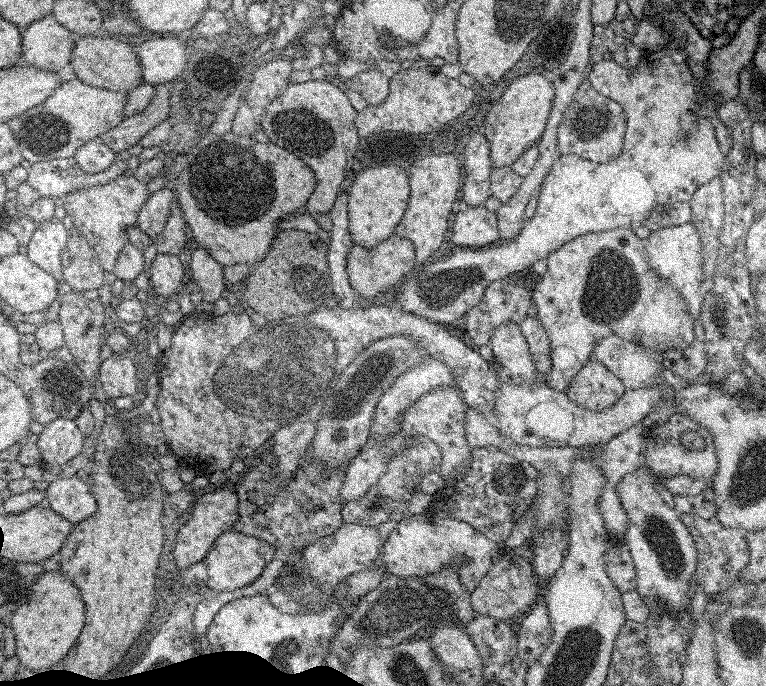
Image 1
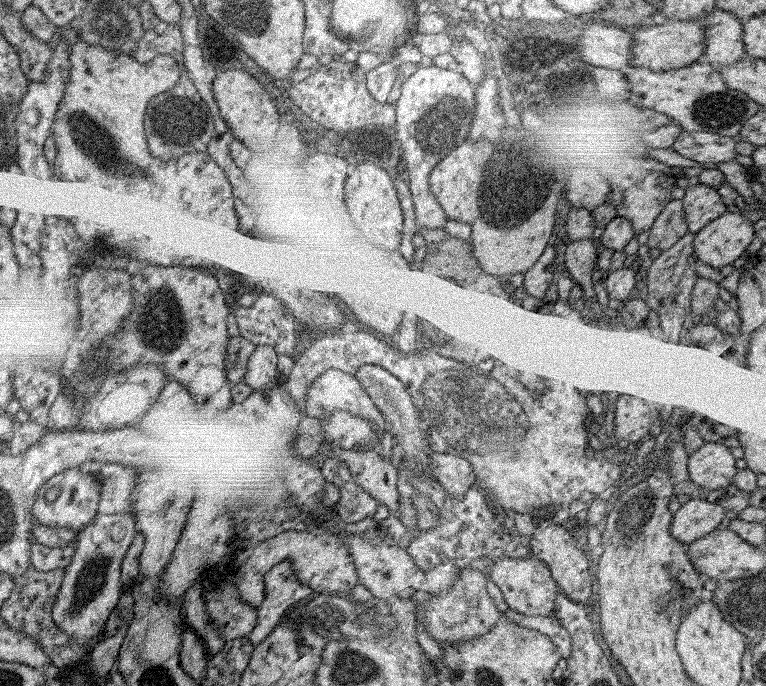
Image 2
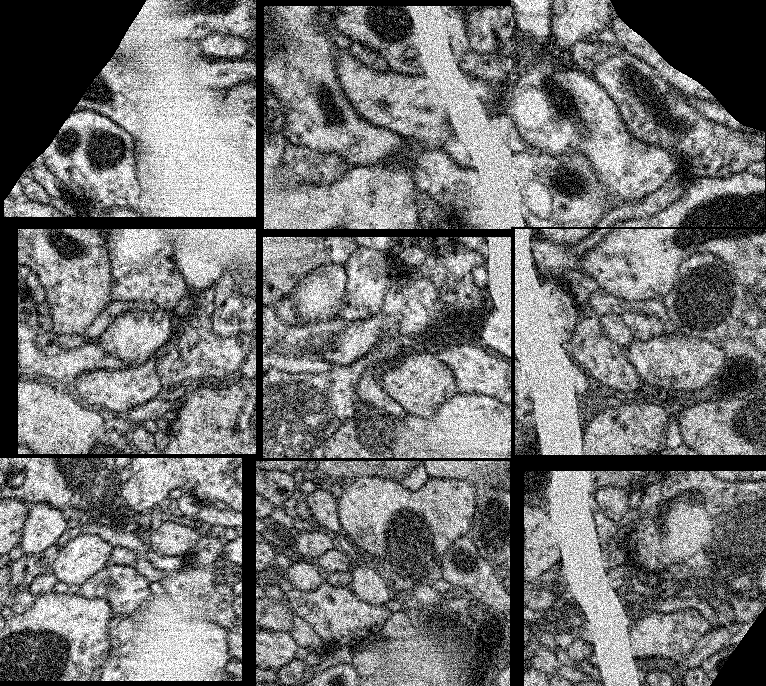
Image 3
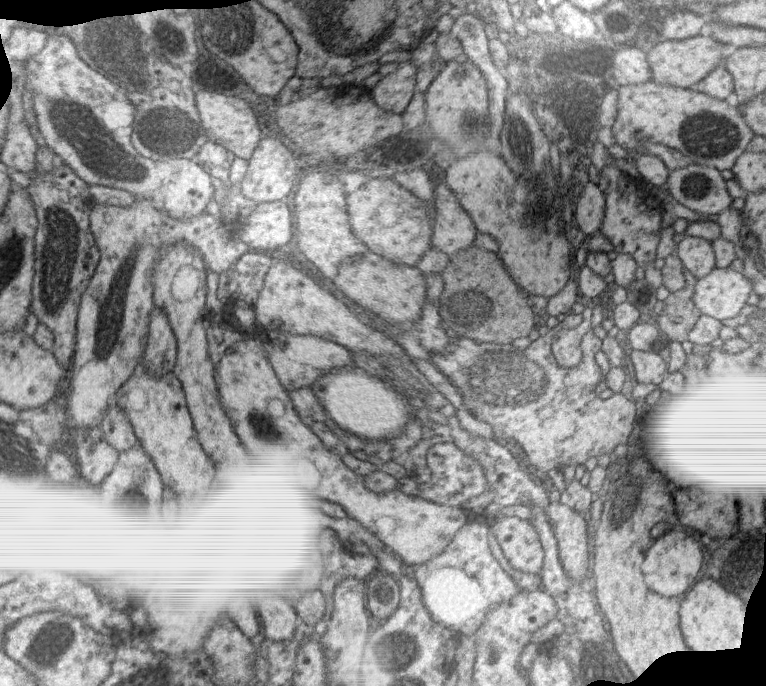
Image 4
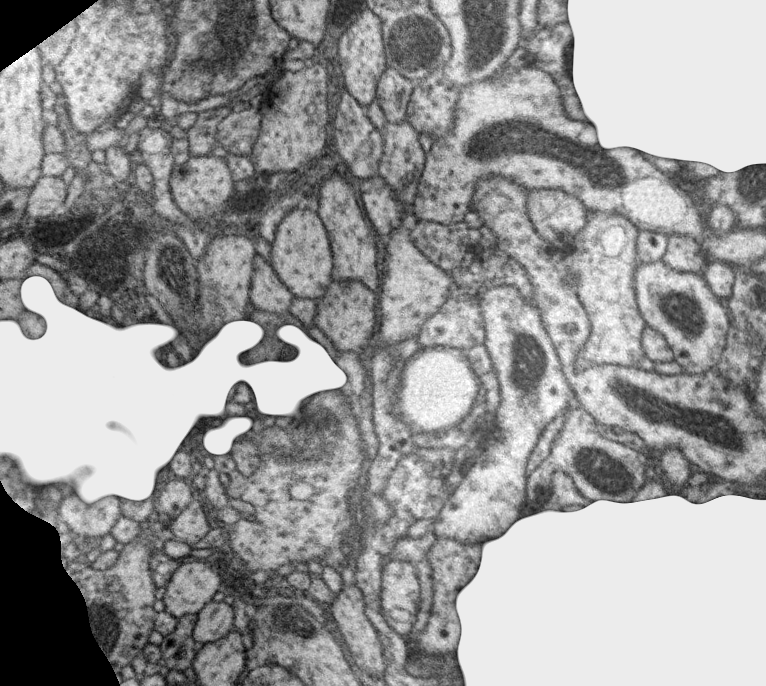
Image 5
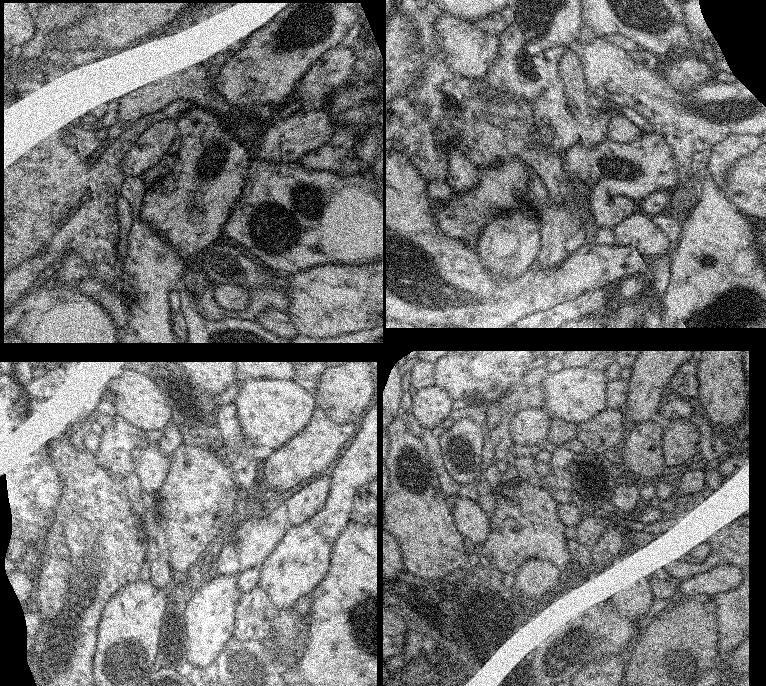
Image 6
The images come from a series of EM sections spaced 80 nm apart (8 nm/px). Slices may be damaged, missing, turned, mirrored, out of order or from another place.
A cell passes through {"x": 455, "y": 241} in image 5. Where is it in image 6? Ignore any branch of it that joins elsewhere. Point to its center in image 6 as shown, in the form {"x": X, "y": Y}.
{"x": 399, "y": 122}

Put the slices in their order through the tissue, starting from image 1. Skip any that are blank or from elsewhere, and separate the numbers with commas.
1, 2, 3, 4, 5, 6

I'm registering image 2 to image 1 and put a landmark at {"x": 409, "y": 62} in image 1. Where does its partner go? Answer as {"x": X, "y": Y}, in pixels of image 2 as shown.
{"x": 348, "y": 55}

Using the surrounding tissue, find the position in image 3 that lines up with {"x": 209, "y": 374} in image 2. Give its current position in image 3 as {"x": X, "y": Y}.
{"x": 462, "y": 190}

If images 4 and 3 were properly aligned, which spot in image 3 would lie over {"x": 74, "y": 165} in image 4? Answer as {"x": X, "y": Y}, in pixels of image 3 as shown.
{"x": 725, "y": 183}

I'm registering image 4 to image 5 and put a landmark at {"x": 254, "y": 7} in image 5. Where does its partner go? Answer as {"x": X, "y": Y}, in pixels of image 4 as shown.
{"x": 306, "y": 26}

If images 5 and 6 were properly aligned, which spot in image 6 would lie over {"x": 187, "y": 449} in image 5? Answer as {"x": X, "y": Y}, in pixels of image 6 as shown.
{"x": 624, "y": 509}

